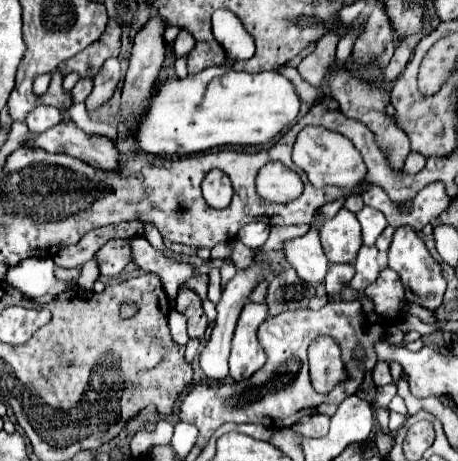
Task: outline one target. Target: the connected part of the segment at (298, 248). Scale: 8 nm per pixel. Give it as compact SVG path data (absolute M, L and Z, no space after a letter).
M337 199L320 207L310 224L309 233L287 241L285 255L291 267L299 273L299 277L307 283L323 283L329 261L323 255L321 243L319 243L319 229L327 219L334 217L343 207L346 199Z

